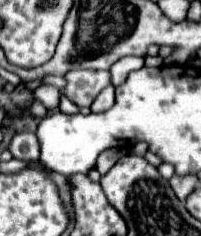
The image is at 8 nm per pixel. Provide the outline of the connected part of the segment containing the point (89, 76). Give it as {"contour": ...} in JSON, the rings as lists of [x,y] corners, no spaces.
{"contour":[[[72,70],[66,76],[66,86],[62,92],[82,108],[90,106],[94,98],[110,84],[110,72],[106,70]]]}

